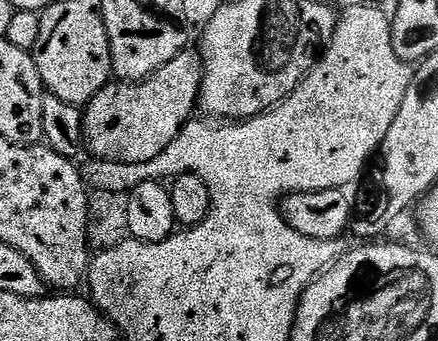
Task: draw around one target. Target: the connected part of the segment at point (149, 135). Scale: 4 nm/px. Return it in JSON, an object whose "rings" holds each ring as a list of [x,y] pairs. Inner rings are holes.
{"rings":[[[194,47],[182,49],[160,71],[133,83],[105,85],[84,106],[82,140],[95,158],[124,163],[148,163],[180,135],[187,121],[195,116],[202,90],[202,58]],[[150,93],[150,101],[146,98]]]}

